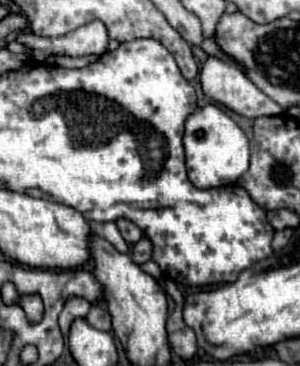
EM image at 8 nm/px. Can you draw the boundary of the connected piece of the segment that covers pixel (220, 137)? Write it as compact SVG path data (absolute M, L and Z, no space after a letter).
M209 104L187 118L183 146L187 156L187 174L195 188L203 190L233 184L249 168L249 140L219 106Z

